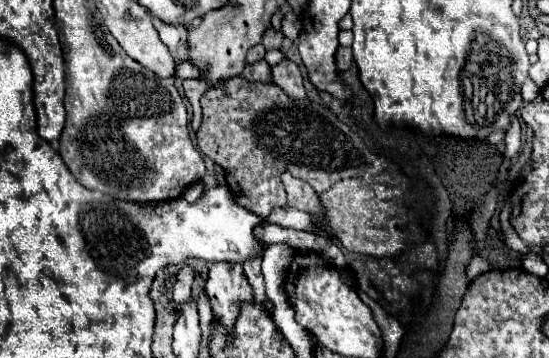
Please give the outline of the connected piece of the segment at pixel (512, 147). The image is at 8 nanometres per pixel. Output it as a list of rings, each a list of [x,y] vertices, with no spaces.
[[[511,117],[511,127],[509,127],[509,131],[507,131],[507,135],[505,135],[505,145],[507,145],[507,151],[505,151],[505,157],[513,157],[515,155],[515,151],[519,151],[519,147],[521,147],[521,141],[519,141],[519,121],[517,121],[517,117]]]

